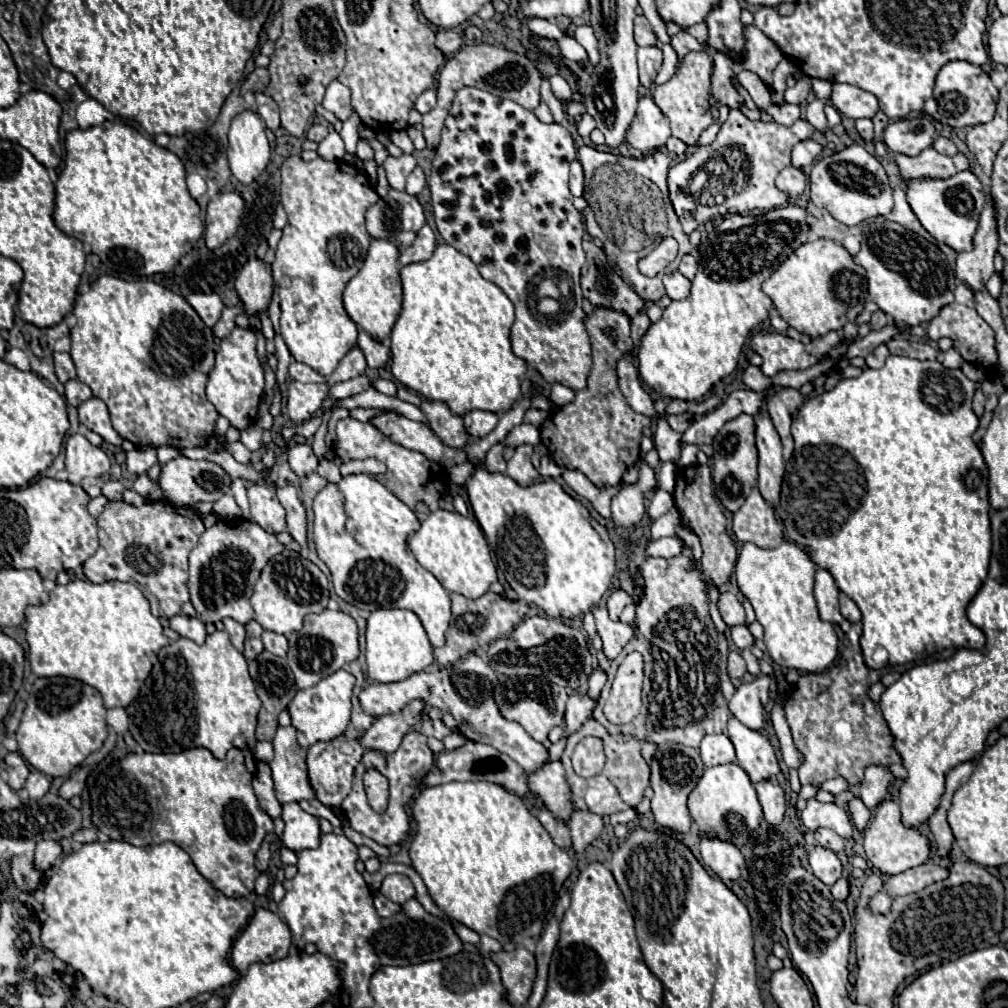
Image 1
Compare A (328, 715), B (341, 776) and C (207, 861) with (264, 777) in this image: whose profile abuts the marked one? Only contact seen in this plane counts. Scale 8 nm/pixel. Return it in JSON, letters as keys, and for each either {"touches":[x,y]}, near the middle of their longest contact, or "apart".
{"A":"apart","B":"apart","C":{"touches":[257,799]}}

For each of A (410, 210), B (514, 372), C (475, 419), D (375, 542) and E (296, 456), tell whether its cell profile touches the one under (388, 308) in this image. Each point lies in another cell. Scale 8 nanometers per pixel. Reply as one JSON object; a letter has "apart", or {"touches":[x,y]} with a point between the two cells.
{"A":{"touches":[388,241]},"B":{"touches":[401,303]},"C":"apart","D":"apart","E":"apart"}

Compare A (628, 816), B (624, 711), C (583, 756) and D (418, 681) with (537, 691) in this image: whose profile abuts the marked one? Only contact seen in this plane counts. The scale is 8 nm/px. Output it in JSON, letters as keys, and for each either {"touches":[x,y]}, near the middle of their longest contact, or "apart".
{"A":"apart","B":"apart","C":"apart","D":{"touches":[509,719]}}

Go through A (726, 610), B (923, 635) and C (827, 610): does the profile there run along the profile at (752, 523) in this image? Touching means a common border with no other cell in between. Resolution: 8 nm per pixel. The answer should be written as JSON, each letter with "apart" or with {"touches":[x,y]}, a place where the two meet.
{"A":"apart","B":{"touches":[783,525]},"C":"apart"}

